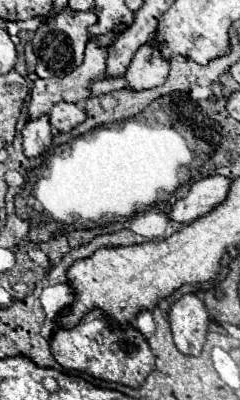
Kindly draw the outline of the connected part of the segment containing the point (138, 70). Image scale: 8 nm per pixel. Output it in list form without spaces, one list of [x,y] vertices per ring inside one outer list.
[[[144,44],[132,58],[128,72],[126,72],[126,82],[128,90],[148,90],[160,86],[168,76],[168,60],[162,60],[150,44]]]

